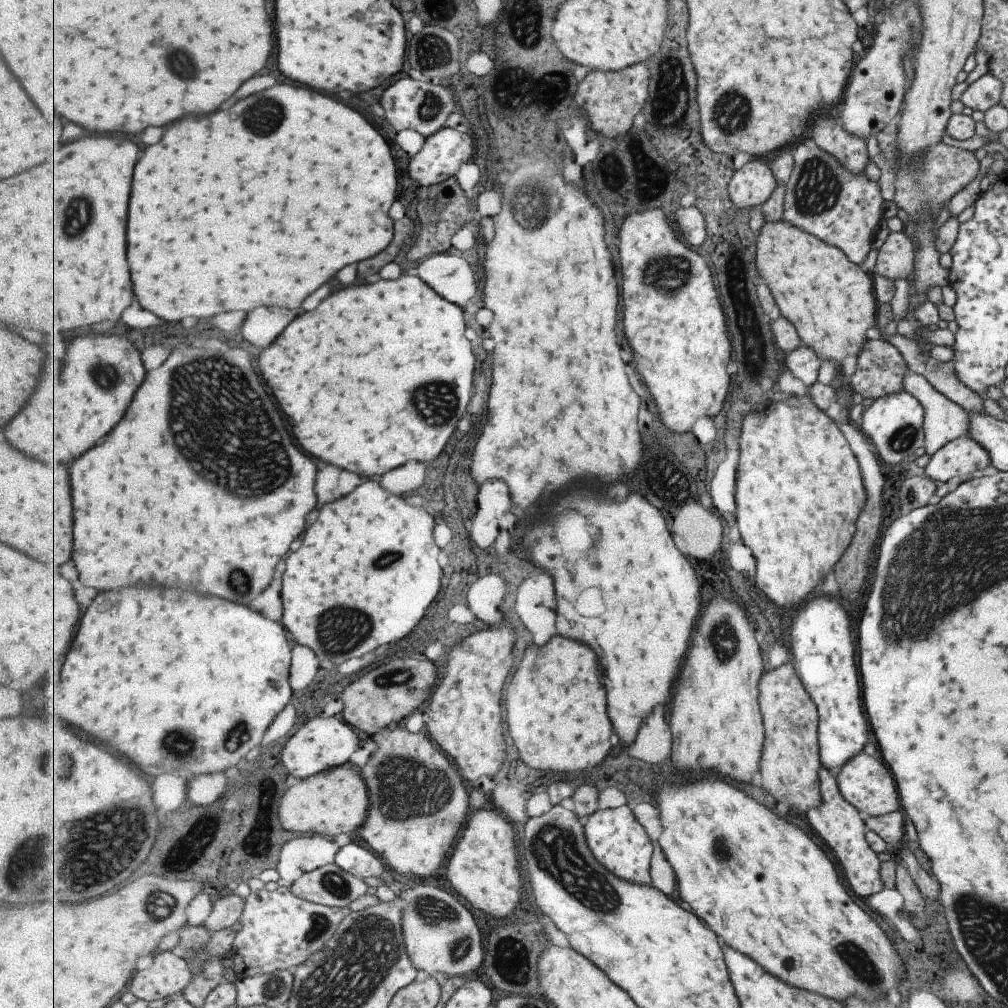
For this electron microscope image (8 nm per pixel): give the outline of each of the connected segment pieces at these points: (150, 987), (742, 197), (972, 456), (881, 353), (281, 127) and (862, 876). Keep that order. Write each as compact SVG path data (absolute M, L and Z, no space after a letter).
M177 951L155 954L152 965L137 972L128 990L145 1001L181 995L192 981L187 960Z
M755 158L733 174L727 192L736 208L752 210L761 208L774 195L777 187L773 166Z
M965 435L944 444L925 468L925 477L932 481L946 482L957 476L961 481L973 475L975 470L984 471L990 465L989 453L971 437Z
M885 339L868 340L856 360L855 372L849 377L852 392L857 392L861 398L875 400L887 395L896 395L902 391L902 380L908 371L903 355Z
M279 84L271 90L241 100L229 112L217 112L205 118L187 118L169 128L165 138L145 150L139 168L135 170L135 192L131 194L131 220L129 220L129 256L131 274L135 280L135 294L143 308L151 310L159 318L181 322L183 318L213 318L221 312L251 312L259 306L283 306L299 308L307 296L319 290L325 282L347 264L381 254L394 242L395 224L389 218L389 210L397 200L399 174L389 142L373 128L359 112L339 104L335 98L323 96L315 90L297 88L291 84Z
M820 764L819 782L822 803L807 812L806 817L811 824L811 828L813 828L813 832L825 842L825 846L837 858L839 866L842 866L843 876L845 876L845 880L851 885L851 890L857 896L861 896L861 898L868 898L883 889L884 884L880 879L880 862L877 859L877 855L865 842L865 838L863 838L865 826L863 826L863 822L861 822L861 818L859 818L854 805L848 802L842 796L842 793L838 791L835 772L822 768L822 764Z

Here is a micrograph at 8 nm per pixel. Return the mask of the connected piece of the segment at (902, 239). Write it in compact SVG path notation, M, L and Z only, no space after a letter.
M903 231L890 233L877 249L873 274L879 274L888 279L895 280L906 276L912 267L912 242Z

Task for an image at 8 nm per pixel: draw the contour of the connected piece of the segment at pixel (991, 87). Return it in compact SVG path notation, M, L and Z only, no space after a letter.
M983 75L971 83L959 99L963 106L985 113L986 110L1000 102L1001 91L1002 86L997 79L991 75Z

